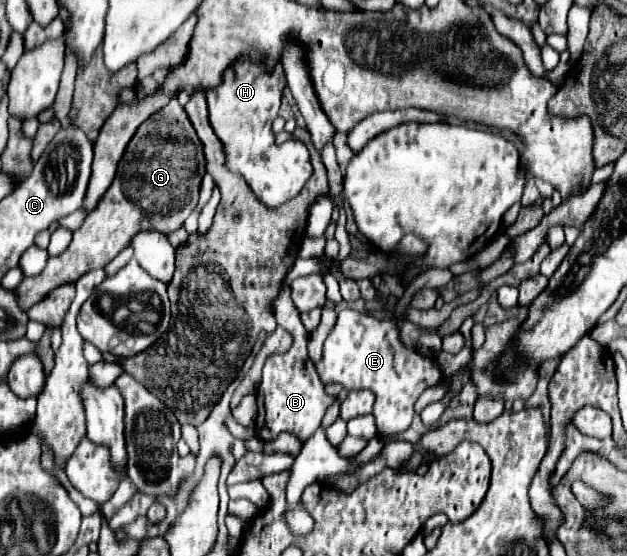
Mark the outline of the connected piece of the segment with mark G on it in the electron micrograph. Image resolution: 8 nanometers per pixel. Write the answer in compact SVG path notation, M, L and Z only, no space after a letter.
M157 135L147 143L137 143L135 147L125 149L111 189L99 199L97 207L87 215L85 223L73 231L71 245L61 255L49 257L43 273L25 277L19 283L17 295L21 307L29 309L57 285L77 281L83 273L105 267L141 229L157 229L165 235L177 231L197 205L199 183L205 173L203 165L205 159L201 143L195 139L173 139Z

